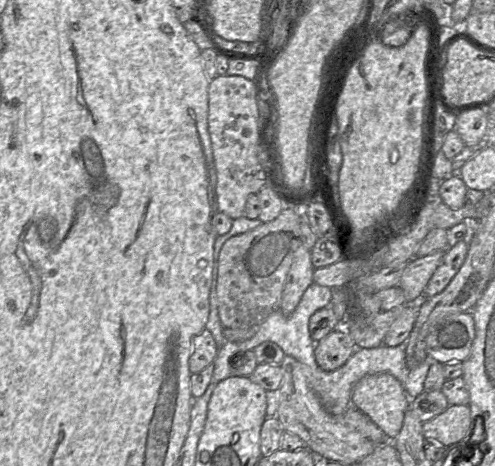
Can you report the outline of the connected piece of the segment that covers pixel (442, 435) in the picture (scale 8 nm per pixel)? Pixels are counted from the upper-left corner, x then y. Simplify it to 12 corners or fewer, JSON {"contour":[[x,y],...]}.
{"contour":[[449,405],[423,422],[426,439],[448,447],[473,424],[468,405]]}

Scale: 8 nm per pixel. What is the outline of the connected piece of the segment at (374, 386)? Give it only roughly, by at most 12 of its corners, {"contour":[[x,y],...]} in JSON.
{"contour":[[389,373],[364,376],[351,402],[399,435],[409,400]]}

